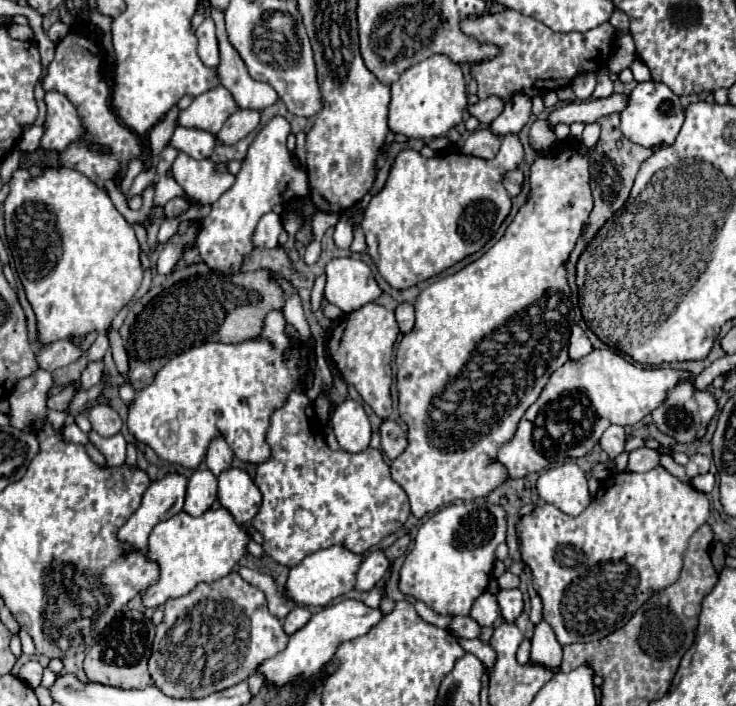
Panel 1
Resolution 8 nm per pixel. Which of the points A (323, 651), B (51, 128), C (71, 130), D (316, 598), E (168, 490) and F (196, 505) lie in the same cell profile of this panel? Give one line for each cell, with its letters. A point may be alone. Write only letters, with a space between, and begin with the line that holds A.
A
B C
D
E
F

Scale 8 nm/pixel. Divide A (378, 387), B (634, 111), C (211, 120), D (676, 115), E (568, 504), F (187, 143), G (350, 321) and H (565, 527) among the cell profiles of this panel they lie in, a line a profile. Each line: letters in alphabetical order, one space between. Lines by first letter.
A G
B D
C
E
F
H

